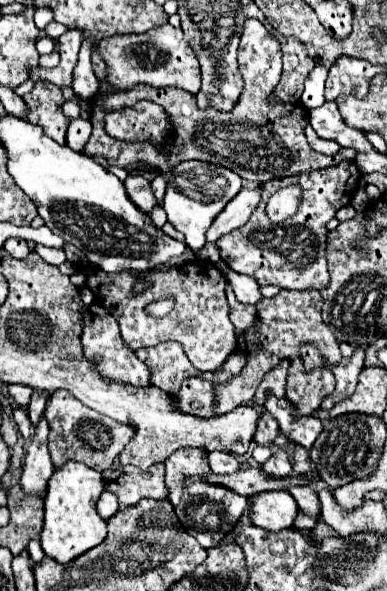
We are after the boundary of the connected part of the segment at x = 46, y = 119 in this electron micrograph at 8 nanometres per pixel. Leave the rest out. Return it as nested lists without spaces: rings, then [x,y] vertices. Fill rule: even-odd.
[[[35,82],[33,90],[27,92],[23,100],[27,104],[27,120],[39,124],[57,144],[65,144],[65,130],[69,120],[61,110],[65,100],[59,86],[53,86],[51,82]]]

